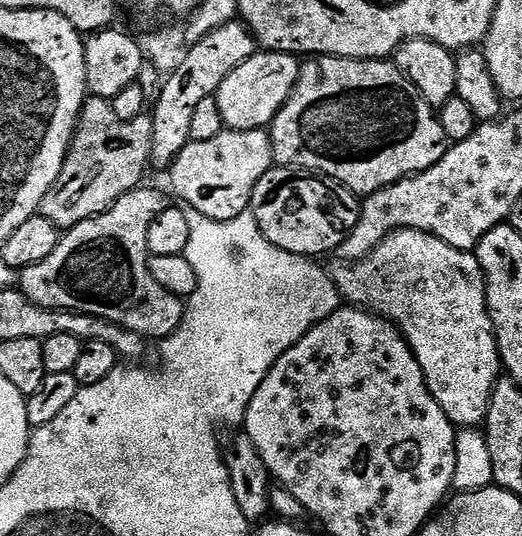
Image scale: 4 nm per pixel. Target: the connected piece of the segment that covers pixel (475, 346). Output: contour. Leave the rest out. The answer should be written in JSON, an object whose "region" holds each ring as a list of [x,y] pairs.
{"region":[[[403,227],[399,231],[392,231],[366,259],[345,261],[340,265],[342,267],[332,268],[331,274],[333,283],[337,287],[337,292],[340,293],[342,300],[348,301],[352,306],[371,311],[382,319],[389,320],[409,343],[409,347],[415,353],[415,361],[419,361],[419,369],[423,369],[427,389],[435,397],[435,401],[439,401],[439,409],[443,409],[443,413],[447,413],[447,417],[454,427],[458,429],[480,428],[487,417],[487,409],[491,405],[491,393],[495,389],[503,368],[501,366],[501,355],[497,352],[497,338],[493,336],[493,322],[489,316],[489,306],[485,296],[485,274],[479,265],[476,254],[471,251],[455,249],[451,245],[447,245],[447,241],[443,241],[431,233],[423,233],[410,227]]]}

